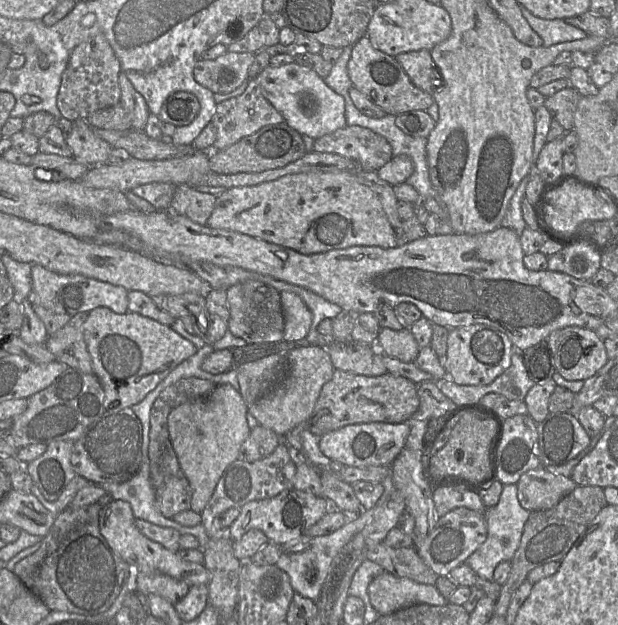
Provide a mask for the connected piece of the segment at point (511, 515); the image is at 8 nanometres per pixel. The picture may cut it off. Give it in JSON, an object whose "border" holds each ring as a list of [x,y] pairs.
{"border":[[[517,484],[504,485],[499,502],[485,511],[488,528],[487,539],[464,562],[477,575],[487,580],[493,580],[494,570],[500,562],[512,560],[520,545],[524,525],[531,514],[531,511],[521,506],[517,492]]]}

